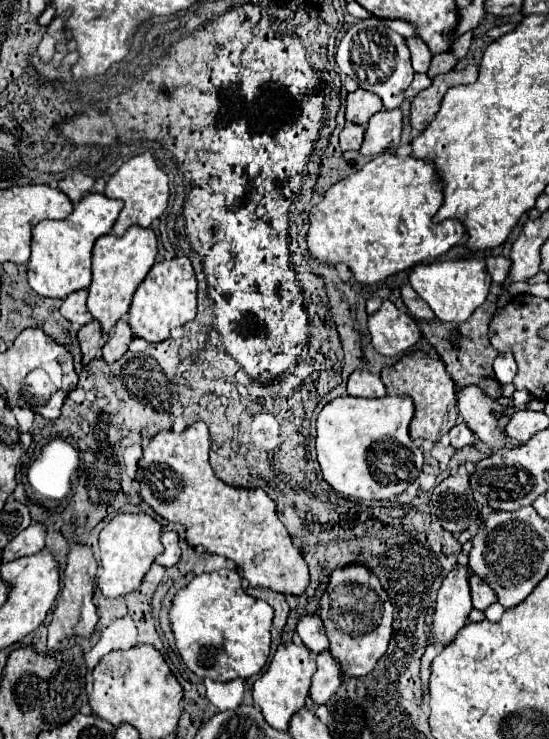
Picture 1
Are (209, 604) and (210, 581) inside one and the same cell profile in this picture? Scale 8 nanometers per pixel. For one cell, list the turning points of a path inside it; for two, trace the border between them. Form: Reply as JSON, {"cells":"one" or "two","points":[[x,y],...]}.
{"cells":"one","points":[[210,593]]}

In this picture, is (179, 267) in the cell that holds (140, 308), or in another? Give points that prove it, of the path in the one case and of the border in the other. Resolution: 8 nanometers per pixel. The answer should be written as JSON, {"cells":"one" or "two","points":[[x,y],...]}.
{"cells":"one","points":[[162,294]]}

